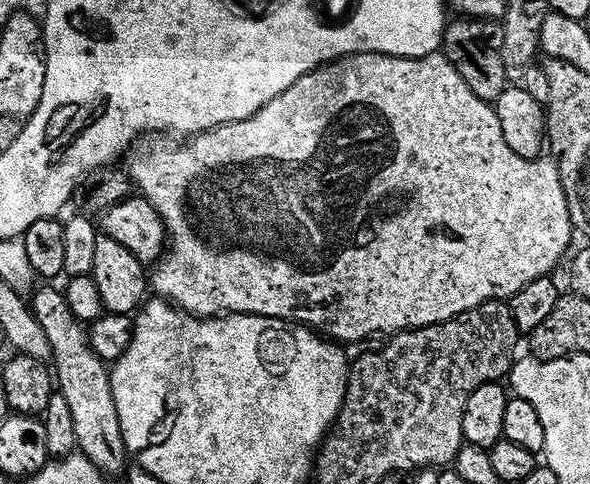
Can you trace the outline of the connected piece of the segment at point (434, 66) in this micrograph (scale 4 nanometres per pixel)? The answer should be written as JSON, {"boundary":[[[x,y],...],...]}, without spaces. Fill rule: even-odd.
{"boundary":[[[377,51],[342,55],[295,79],[286,90],[278,93],[278,97],[262,105],[250,117],[201,131],[185,143],[188,143],[185,147],[148,147],[126,164],[126,172],[135,190],[148,199],[160,214],[166,232],[167,250],[155,264],[156,272],[153,275],[151,272],[151,290],[153,287],[172,302],[169,304],[193,317],[216,317],[221,313],[265,315],[303,323],[336,341],[364,339],[378,331],[395,333],[410,327],[425,327],[454,319],[492,299],[511,299],[518,289],[522,289],[522,285],[548,275],[551,267],[563,257],[568,242],[574,236],[566,193],[555,162],[548,157],[518,157],[518,153],[506,145],[506,137],[502,137],[502,125],[498,125],[495,106],[489,100],[476,96],[470,85],[462,81],[458,69],[454,69],[442,53],[423,55],[417,59],[383,55]],[[318,105],[326,105],[322,111],[326,111],[328,119],[320,135],[314,131],[318,129],[318,119],[314,119],[314,115],[318,115]],[[250,143],[254,143],[250,149],[252,153],[256,153],[254,149],[266,149],[266,153],[272,153],[274,157],[258,155],[244,161],[230,161],[232,155],[240,155],[242,145]],[[306,151],[312,153],[304,159],[292,159]]]}

